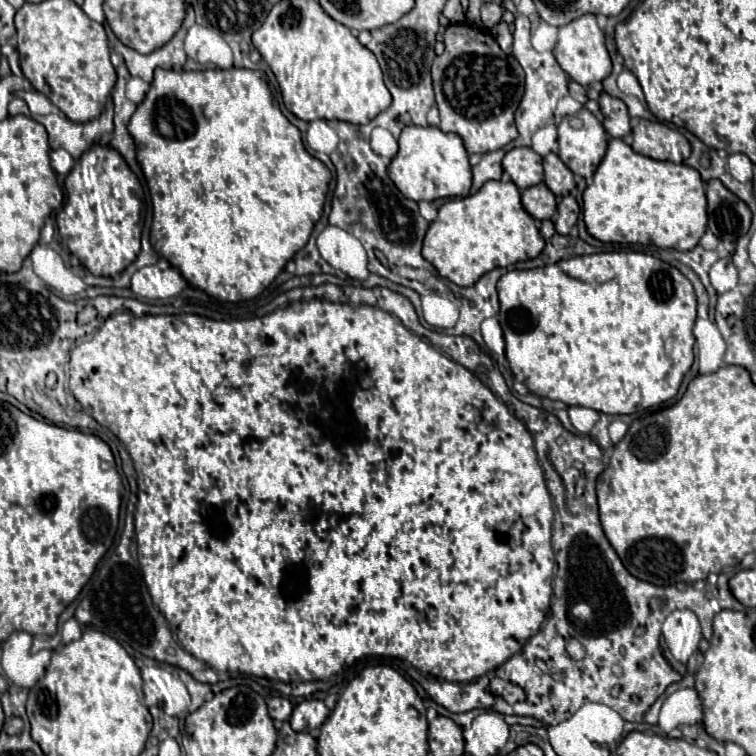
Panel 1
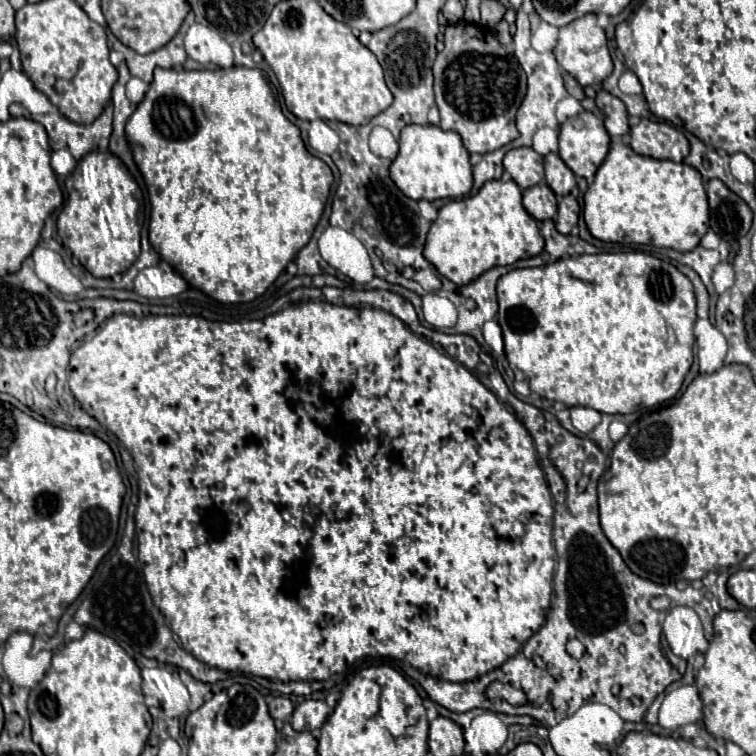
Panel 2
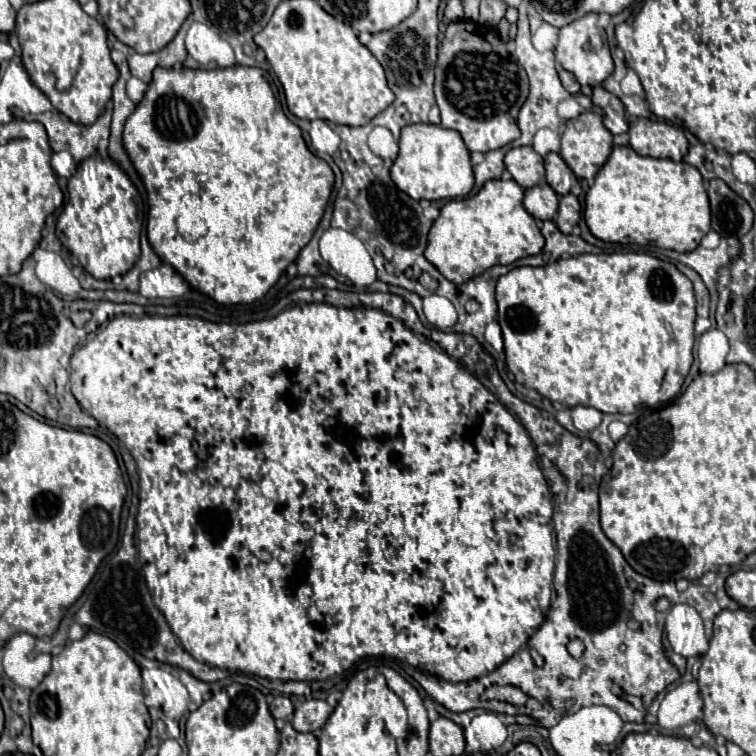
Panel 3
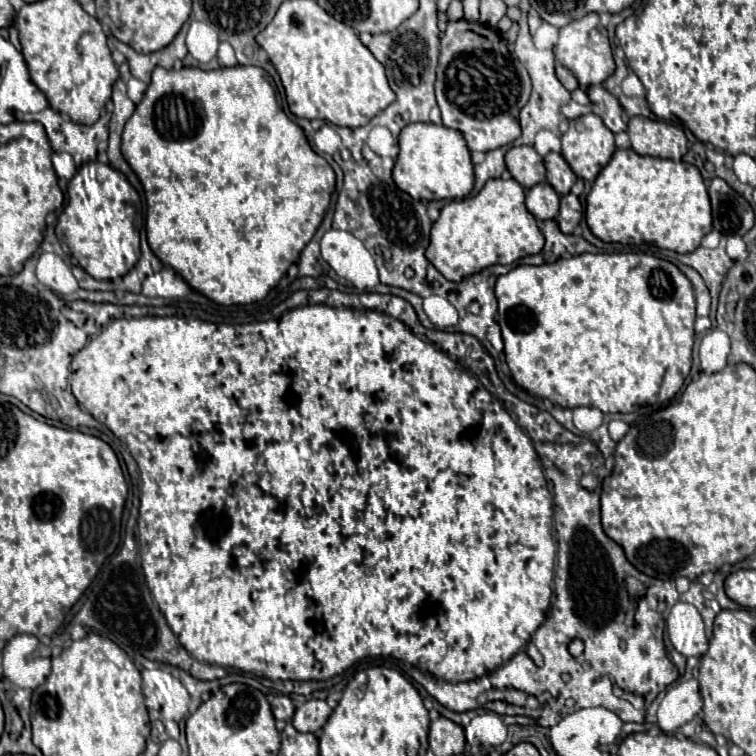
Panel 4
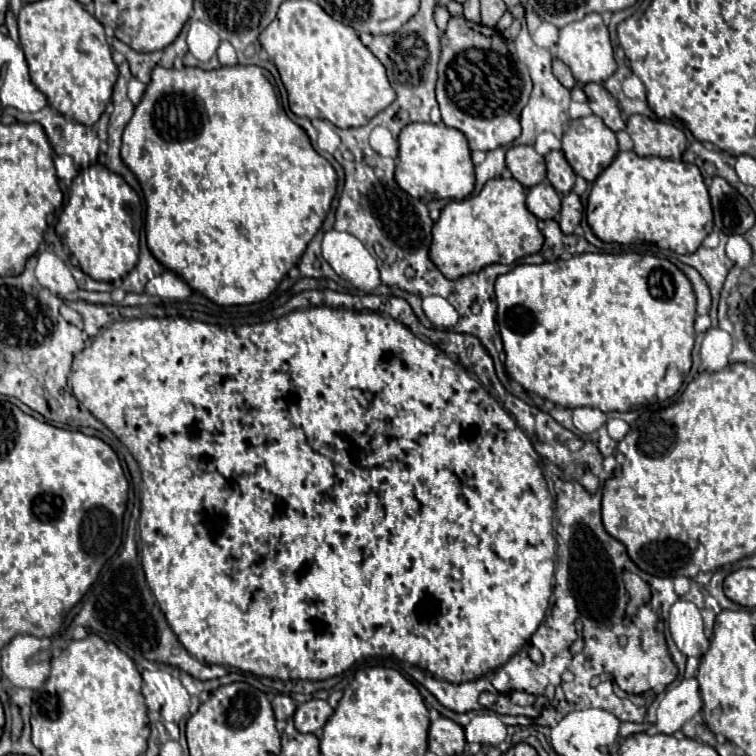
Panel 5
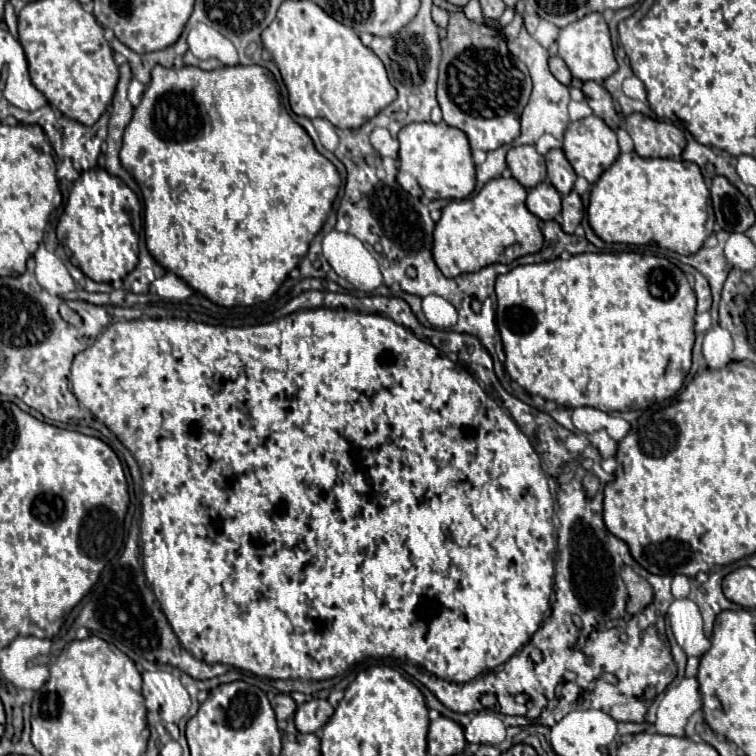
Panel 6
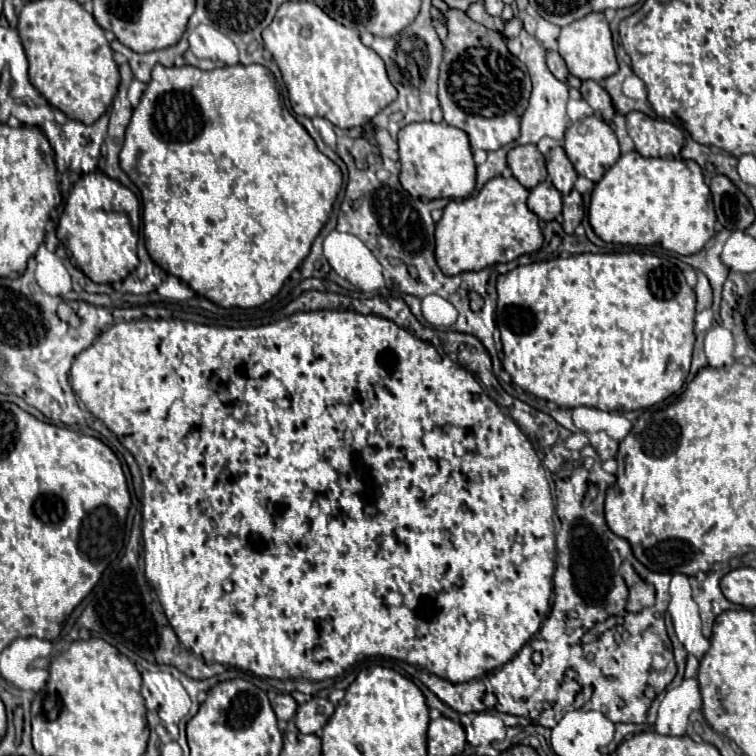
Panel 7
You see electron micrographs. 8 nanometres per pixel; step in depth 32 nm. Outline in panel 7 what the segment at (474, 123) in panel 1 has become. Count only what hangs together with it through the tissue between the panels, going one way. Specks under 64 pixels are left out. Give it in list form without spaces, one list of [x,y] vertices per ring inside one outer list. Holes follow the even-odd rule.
[[[446,10],[444,14],[448,36],[442,42],[444,58],[438,80],[438,100],[444,120],[464,130],[474,150],[498,150],[520,136],[520,118],[532,90],[526,64],[510,54],[500,32],[472,22],[460,10]]]

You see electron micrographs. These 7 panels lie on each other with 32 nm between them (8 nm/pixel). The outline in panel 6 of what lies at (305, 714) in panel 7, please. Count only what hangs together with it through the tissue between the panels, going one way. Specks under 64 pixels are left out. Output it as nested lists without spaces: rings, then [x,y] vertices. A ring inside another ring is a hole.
[[[310,700],[298,706],[294,714],[294,724],[304,734],[318,732],[328,722],[332,712],[334,708],[328,704],[328,700]]]

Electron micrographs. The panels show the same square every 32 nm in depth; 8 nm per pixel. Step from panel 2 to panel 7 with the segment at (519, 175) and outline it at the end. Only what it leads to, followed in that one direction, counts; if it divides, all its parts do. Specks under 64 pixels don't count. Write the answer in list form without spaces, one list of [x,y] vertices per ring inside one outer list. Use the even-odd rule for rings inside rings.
[[[534,144],[514,146],[508,152],[508,168],[512,170],[514,178],[528,190],[546,180],[544,156],[536,150]]]

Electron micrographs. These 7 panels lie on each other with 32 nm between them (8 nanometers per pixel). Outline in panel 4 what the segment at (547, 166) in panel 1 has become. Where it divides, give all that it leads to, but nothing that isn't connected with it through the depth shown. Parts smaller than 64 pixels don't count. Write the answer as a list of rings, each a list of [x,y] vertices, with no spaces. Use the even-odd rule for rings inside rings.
[[[550,152],[548,156],[544,156],[544,164],[546,164],[546,180],[552,184],[552,188],[560,196],[568,194],[578,178],[572,172],[572,168],[568,166],[568,162],[562,158],[562,154]]]

